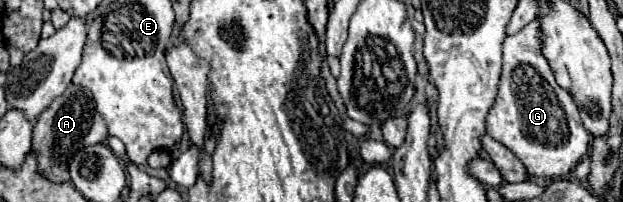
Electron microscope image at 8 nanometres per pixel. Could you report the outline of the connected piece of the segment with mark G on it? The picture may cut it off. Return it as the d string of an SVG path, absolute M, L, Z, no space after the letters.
M541 16L531 20L517 34L505 38L503 74L495 106L487 116L487 134L507 146L527 166L531 176L559 180L587 154L591 136L581 124L577 104L573 104L569 92L555 82L553 70L541 50Z

